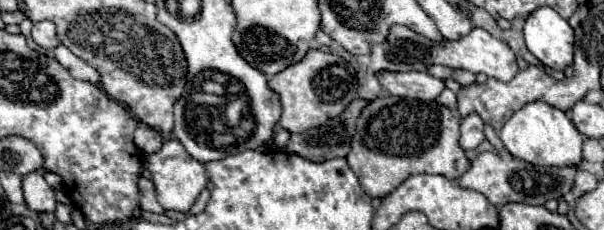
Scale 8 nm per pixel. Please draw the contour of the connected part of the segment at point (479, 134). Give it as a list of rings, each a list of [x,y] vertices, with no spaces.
[[[475,113],[463,117],[461,121],[461,147],[465,151],[475,149],[479,143],[485,141],[485,133],[483,133],[483,119]]]

